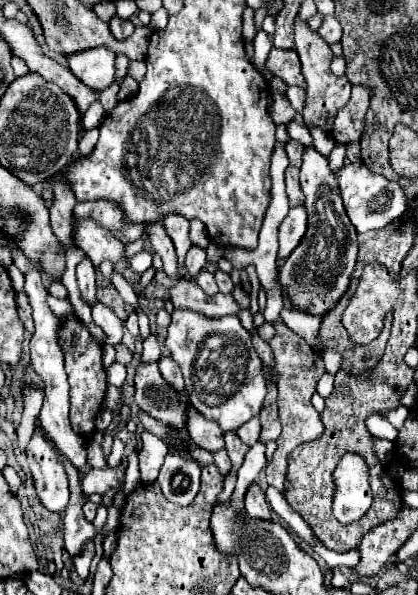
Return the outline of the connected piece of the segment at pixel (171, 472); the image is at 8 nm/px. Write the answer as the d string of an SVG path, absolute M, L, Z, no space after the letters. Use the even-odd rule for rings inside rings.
M170 450L160 468L158 482L170 502L188 506L200 490L200 464Z

